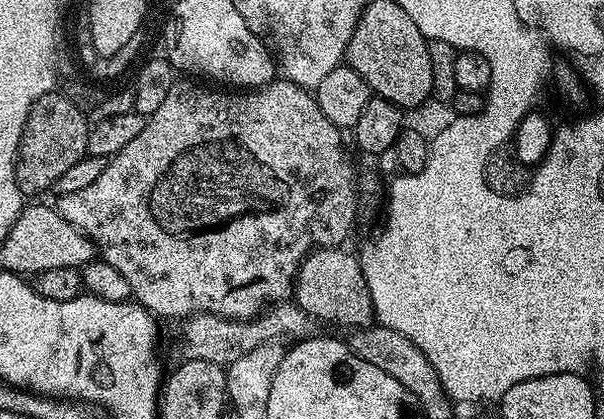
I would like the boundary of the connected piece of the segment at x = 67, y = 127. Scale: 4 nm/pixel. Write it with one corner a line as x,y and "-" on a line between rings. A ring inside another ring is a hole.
45,94
34,102
26,118
20,149
16,155
16,181
25,197
36,198
39,192
55,189
58,178
86,155
88,130
69,100

